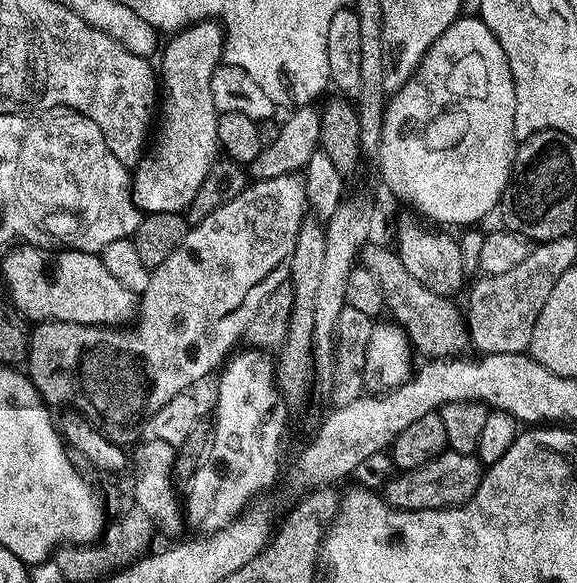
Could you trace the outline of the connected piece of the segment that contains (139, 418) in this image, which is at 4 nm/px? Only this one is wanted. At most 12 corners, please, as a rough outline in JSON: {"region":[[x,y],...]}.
{"region":[[299,173],[248,184],[151,269],[139,329],[38,322],[48,406],[138,442],[288,268]]}

